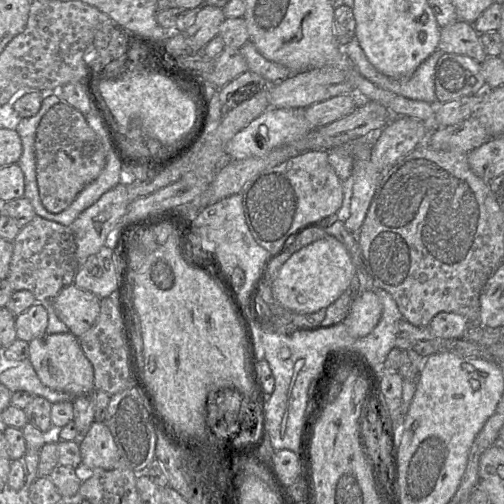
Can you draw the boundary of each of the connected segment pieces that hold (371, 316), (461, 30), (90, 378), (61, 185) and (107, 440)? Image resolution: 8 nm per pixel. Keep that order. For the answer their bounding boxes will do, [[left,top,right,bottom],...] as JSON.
[[343,290,381,338],[438,20,488,64],[29,332,95,396],[34,101,106,214],[78,421,120,470]]

